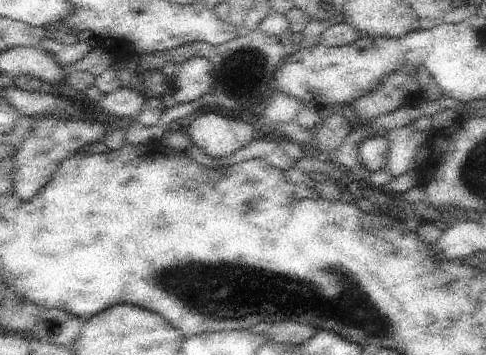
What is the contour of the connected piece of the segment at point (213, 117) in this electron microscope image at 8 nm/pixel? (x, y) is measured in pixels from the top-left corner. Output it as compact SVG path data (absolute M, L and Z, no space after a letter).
M207 112L197 116L185 132L189 140L211 158L227 158L257 138L251 122L253 120L245 124L241 118L231 120L221 114Z

